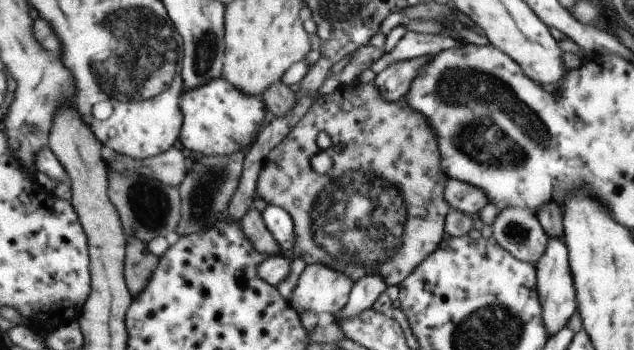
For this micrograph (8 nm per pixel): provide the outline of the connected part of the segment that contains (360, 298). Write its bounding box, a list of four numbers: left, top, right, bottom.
[332,275,386,319]

